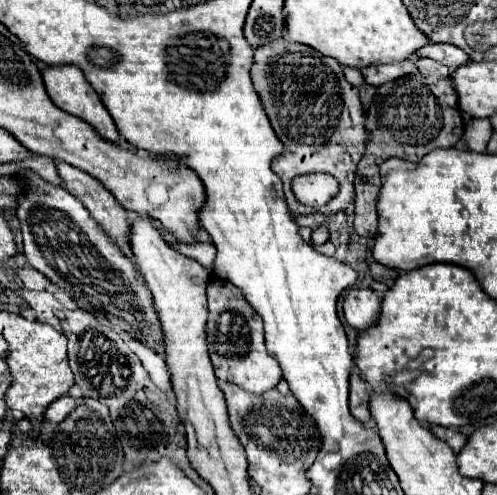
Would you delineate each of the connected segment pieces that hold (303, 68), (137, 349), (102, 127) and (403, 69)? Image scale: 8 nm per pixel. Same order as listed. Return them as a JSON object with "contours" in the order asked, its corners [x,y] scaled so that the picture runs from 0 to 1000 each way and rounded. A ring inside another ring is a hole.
{"contours":[[[[573,79],[513,99],[505,156],[545,257],[553,261],[561,285],[569,285],[569,309],[549,321],[545,337],[569,366],[569,390],[586,434],[670,434],[694,422],[710,406],[710,354],[738,289],[722,180],[698,168],[690,135],[674,119],[654,115],[634,99],[618,99],[618,91],[577,87]],[[634,345],[662,349],[682,370],[682,390],[646,422],[606,414],[586,390],[590,358]]],[[[264,685],[264,705],[268,705],[268,713],[276,713],[276,721],[284,725],[288,741],[292,741],[296,754],[304,758],[308,774],[312,774],[324,790],[344,790],[344,762],[340,762],[332,725],[328,725],[320,713],[312,713],[308,705],[300,705],[296,697],[280,693],[276,685],[272,685],[272,689]]],[[[151,131],[95,135],[95,139],[87,143],[87,164],[91,164],[91,180],[95,180],[103,204],[107,204],[119,220],[127,220],[127,224],[135,224],[135,228],[143,228],[143,232],[175,244],[211,285],[239,289],[239,265],[235,265],[235,257],[231,257],[219,224],[211,220],[211,212],[203,208],[199,192],[191,188],[191,180],[179,172],[179,164],[167,156],[167,147],[163,147]]],[[[819,119],[819,123],[799,123],[799,127],[763,127],[763,131],[742,131],[738,139],[730,139],[730,160],[734,168],[751,172],[751,176],[763,176],[763,172],[775,172],[783,164],[795,164],[811,152],[823,152],[831,147],[839,135],[835,135],[835,119]]]]}

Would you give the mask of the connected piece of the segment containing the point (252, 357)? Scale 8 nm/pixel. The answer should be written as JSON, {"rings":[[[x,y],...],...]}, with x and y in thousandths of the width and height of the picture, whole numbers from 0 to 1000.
{"rings":[[[429,560],[416,576],[421,604],[421,644],[416,644],[416,701],[421,721],[433,741],[433,758],[457,774],[473,774],[501,794],[533,794],[565,770],[565,741],[537,713],[533,677],[529,677],[529,644],[513,624],[497,612],[489,592],[473,584],[461,568]]]}

